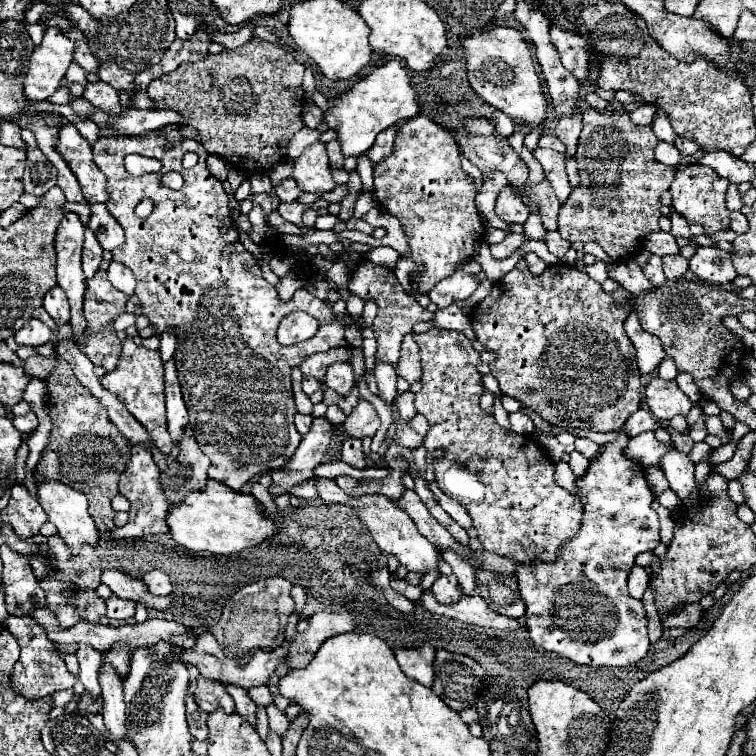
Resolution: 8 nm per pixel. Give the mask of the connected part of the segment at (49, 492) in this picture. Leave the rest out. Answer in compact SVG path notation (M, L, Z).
M46 480L46 482L38 482L38 498L40 504L48 516L48 520L58 528L58 536L74 550L74 554L80 552L80 546L88 544L88 546L96 546L98 544L98 530L94 526L92 516L88 514L88 500L82 492L72 490L70 486L56 482L56 480Z

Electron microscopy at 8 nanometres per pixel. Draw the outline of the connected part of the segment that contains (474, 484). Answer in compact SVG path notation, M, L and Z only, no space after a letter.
M430 328L424 334L416 334L414 340L420 346L422 358L422 388L416 392L416 408L430 422L430 430L424 438L424 448L436 454L434 470L440 490L446 496L458 500L470 512L472 524L478 530L478 540L488 552L506 556L516 562L554 562L556 550L580 528L580 500L554 482L554 466L536 438L508 434L496 424L494 416L480 408L484 386L478 364L482 360L480 352L474 350L472 342L462 332Z

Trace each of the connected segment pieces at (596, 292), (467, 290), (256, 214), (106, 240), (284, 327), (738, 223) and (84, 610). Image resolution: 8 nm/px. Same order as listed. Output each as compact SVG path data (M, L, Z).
M520 260L516 264L516 268L512 272L508 272L502 280L498 280L490 292L490 296L486 300L482 300L478 306L474 306L472 310L472 328L476 338L484 344L486 350L492 350L494 354L498 354L496 362L490 366L492 374L498 378L500 382L500 390L508 396L514 396L516 400L520 400L522 404L534 408L548 424L558 426L558 428L574 428L574 430L594 430L594 432L616 432L622 428L622 424L630 418L630 414L634 414L640 408L642 396L640 396L640 388L642 388L642 380L640 380L640 372L636 368L636 358L634 358L634 348L624 332L624 320L630 314L630 302L626 300L626 306L616 306L612 302L612 296L606 294L598 282L594 282L586 272L576 270L568 264L556 264L556 266L548 266L544 270L544 274L534 276L528 268L526 262Z
M454 272L452 276L440 280L430 292L428 298L432 304L436 304L438 308L450 306L456 300L466 300L474 294L474 290L478 288L480 280L476 280L472 274L466 272Z
M254 206L254 208L252 208L252 212L248 214L248 220L252 222L252 232L250 232L252 242L262 244L262 242L264 242L264 236L266 236L266 230L268 230L268 224L266 224L266 220L264 220L264 214L262 214L260 206Z
M92 204L90 206L90 222L88 228L98 238L100 246L104 250L114 250L124 244L124 230L122 226L112 218L112 214L106 210L104 204Z
M288 314L280 322L278 342L286 344L286 346L304 342L304 340L312 338L312 334L318 332L318 326L320 326L320 322L308 314Z
M732 212L730 216L730 228L736 232L736 234L744 234L748 230L748 220L742 212Z
M84 590L84 592L74 592L68 598L68 604L78 608L78 614L82 620L96 624L102 616L106 616L106 602L96 596L94 590Z

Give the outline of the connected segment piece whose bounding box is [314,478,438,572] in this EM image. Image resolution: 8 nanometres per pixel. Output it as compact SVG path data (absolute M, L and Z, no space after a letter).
M316 478L314 482L316 482L316 488L318 488L322 500L356 508L358 518L362 520L362 524L366 524L366 528L370 530L374 542L380 546L380 550L384 550L386 554L394 554L398 558L398 562L404 564L408 570L414 570L414 572L438 570L438 554L436 554L434 544L430 544L416 530L416 524L412 524L412 518L402 508L398 508L390 498L386 498L384 494L366 494L366 496L360 496L360 498L352 498L344 490L340 490L334 480Z

